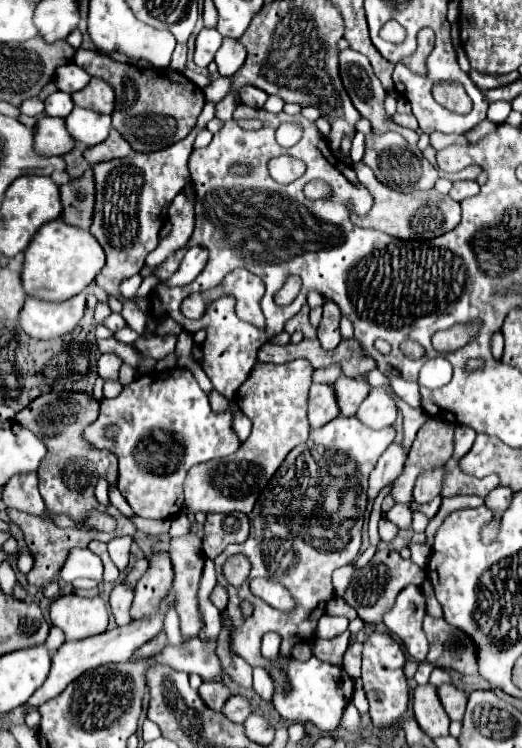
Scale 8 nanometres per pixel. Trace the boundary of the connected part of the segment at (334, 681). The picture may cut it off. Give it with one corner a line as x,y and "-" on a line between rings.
311,658
307,662
297,662
293,660
291,664
283,664
283,668
289,674
291,680
291,690
283,692
281,688
281,676
275,678
275,696
273,696
273,706
275,710
291,722
313,722
319,730
323,732
335,732
335,728
341,722
343,710
349,704
353,696
353,680
347,676
347,672
339,666
321,662
317,658

